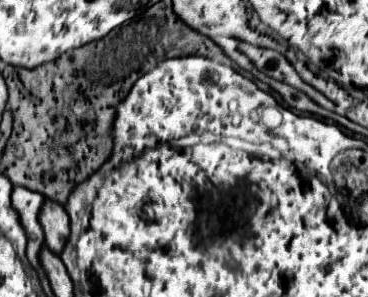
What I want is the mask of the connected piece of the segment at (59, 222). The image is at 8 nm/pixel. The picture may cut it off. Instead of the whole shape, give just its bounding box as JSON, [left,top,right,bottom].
[41,200,71,256]

